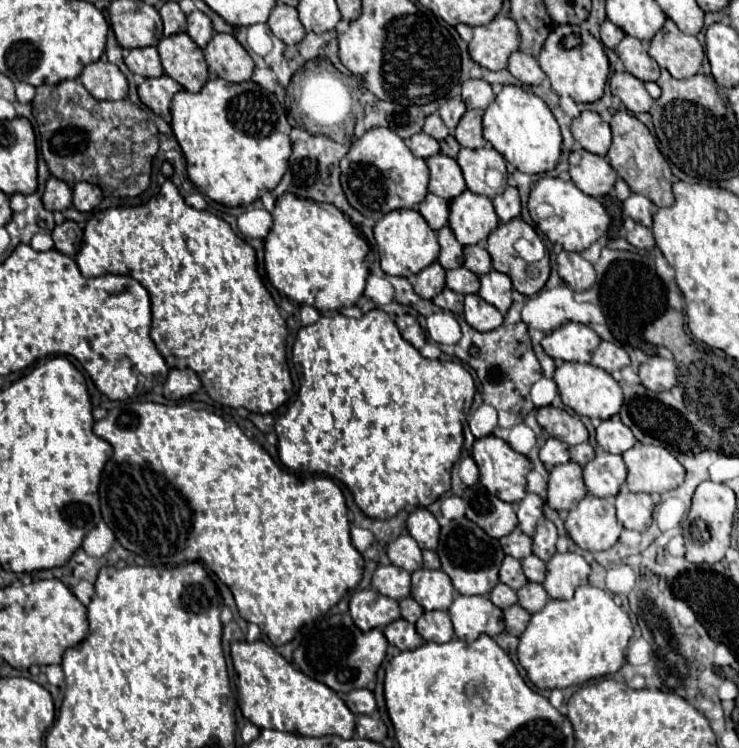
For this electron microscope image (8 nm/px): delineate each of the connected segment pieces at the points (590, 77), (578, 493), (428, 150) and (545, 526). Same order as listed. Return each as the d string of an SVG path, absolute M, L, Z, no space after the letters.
M557 26L549 34L549 38L547 38L547 42L545 42L545 46L543 46L541 54L539 54L539 66L549 76L551 88L559 96L571 96L575 102L581 102L581 104L597 102L603 96L607 76L609 76L609 60L607 60L607 54L603 50L601 40L593 38L585 30L585 34L581 34L581 44L571 48L571 50L567 50L561 44L563 38L565 38L565 26Z
M565 462L551 470L547 504L553 510L569 510L585 494L587 488L583 484L583 468L577 462Z
M419 132L419 134L411 136L407 140L407 146L419 158L431 158L431 156L435 156L439 152L439 142L435 138L427 136L425 132Z
M541 520L537 526L537 532L533 536L533 554L541 560L549 560L555 554L555 542L557 542L557 528L551 520Z

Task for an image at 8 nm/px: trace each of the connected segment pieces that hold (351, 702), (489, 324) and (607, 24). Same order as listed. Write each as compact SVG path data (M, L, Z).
M351 690L345 702L353 714L371 714L377 708L371 690Z
M467 294L465 296L465 320L475 330L489 332L503 324L503 314L495 306L487 304L481 296Z
M605 20L601 24L601 40L607 48L615 48L623 40L623 36L625 36L625 32L619 26L615 26L611 20Z

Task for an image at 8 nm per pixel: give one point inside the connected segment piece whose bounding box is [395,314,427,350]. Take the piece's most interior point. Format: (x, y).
(410, 328)

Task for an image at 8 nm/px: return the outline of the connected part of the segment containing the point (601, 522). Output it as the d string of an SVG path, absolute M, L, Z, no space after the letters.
M587 494L565 520L565 528L573 542L589 552L611 548L623 530L615 518L615 506L607 498Z

